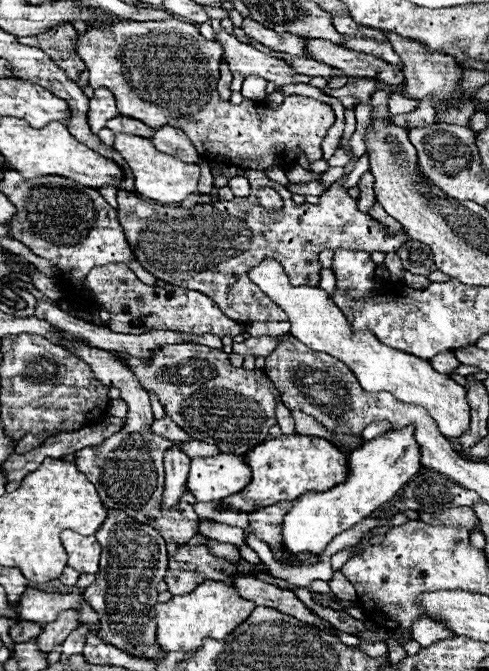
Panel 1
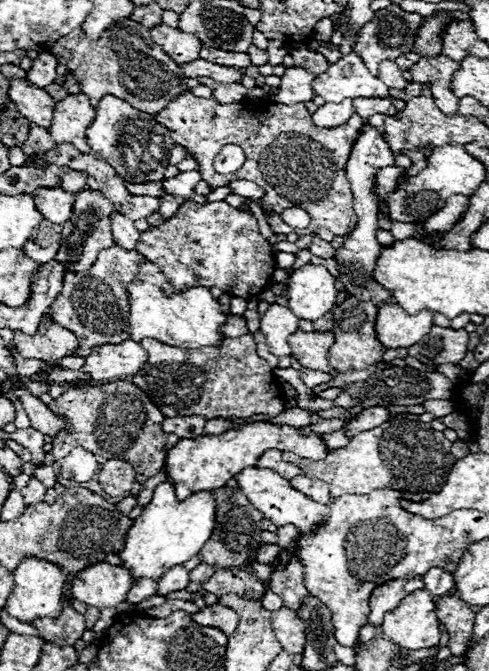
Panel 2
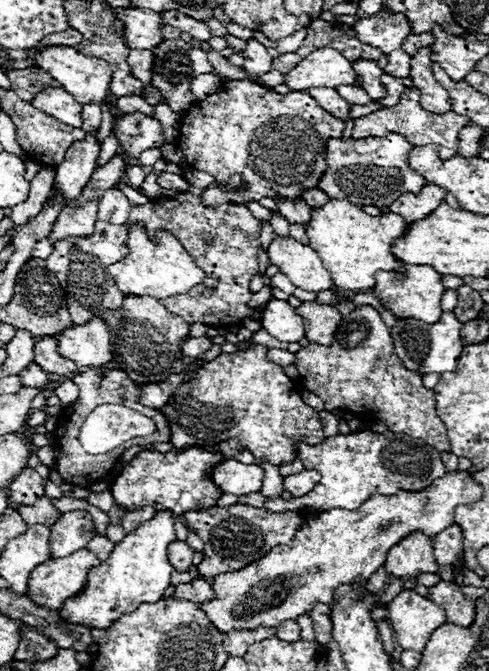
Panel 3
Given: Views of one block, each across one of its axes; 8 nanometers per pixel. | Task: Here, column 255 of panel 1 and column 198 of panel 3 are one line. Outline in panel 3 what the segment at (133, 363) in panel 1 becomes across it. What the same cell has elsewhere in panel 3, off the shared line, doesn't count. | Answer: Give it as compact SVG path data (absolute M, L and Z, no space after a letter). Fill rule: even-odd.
M252 346L244 352L234 352L232 356L218 356L196 370L192 380L182 382L174 390L168 404L162 408L162 414L170 422L170 444L176 452L192 446L208 448L238 438L256 458L280 466L282 462L294 460L298 442L318 444L326 438L318 412L304 404L282 366L266 360L266 350L266 346ZM186 400L196 400L198 406L192 406Z

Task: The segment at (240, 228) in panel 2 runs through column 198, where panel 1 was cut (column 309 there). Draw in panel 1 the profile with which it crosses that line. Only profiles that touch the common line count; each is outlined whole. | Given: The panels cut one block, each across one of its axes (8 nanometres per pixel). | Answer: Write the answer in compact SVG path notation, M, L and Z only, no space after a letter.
M336 182L320 196L320 204L294 204L292 198L278 212L258 206L252 186L250 196L234 198L228 202L196 204L194 208L160 206L148 200L138 200L136 216L120 216L126 240L130 242L142 266L156 278L198 290L212 298L222 312L242 324L254 322L285 322L288 317L264 292L248 282L248 272L266 258L282 264L294 286L318 286L320 262L318 254L326 248L338 250L364 250L364 252L396 252L408 234L388 236L378 220L364 216L356 208L356 200L348 196Z

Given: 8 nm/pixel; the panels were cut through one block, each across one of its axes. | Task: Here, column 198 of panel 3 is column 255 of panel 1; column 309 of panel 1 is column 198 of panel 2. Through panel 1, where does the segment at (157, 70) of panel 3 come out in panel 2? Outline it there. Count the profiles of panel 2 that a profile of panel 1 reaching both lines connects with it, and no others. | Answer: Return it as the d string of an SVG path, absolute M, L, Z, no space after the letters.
M198 78L200 84L208 86L212 90L212 96L214 100L218 102L234 102L234 100L244 100L246 98L246 86L238 84L238 82L232 82L232 84L222 84L222 82L216 82L212 78Z

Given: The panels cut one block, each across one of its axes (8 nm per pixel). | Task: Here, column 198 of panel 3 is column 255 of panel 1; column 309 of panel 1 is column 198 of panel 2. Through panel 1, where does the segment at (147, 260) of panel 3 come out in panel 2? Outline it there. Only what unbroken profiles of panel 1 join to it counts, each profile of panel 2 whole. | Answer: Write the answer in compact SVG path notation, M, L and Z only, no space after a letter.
M134 280L134 284L128 284L128 302L130 302L130 318L128 318L130 338L136 342L140 342L142 338L154 338L170 346L200 348L200 346L216 346L224 340L222 336L218 336L218 328L226 322L226 314L222 314L220 304L212 298L208 288L194 286L186 292L166 296L162 288Z

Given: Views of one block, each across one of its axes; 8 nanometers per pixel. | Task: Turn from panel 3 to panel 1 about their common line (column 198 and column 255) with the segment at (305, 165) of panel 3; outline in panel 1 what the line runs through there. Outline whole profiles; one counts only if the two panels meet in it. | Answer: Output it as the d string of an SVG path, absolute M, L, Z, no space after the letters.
M176 18L162 22L132 22L132 20L116 20L108 24L108 28L88 28L84 36L76 40L76 52L86 62L90 72L92 88L110 88L116 96L116 104L122 116L136 118L150 128L174 126L186 132L196 150L214 162L234 164L244 170L260 170L268 172L272 168L282 168L288 164L294 166L300 154L306 154L308 162L316 162L322 158L320 144L334 124L336 116L332 106L318 102L306 96L285 96L284 102L276 108L268 108L258 100L244 100L242 104L232 104L222 100L216 92L216 82L220 78L220 60L222 46L218 42L206 40L196 26L188 22L180 22Z

